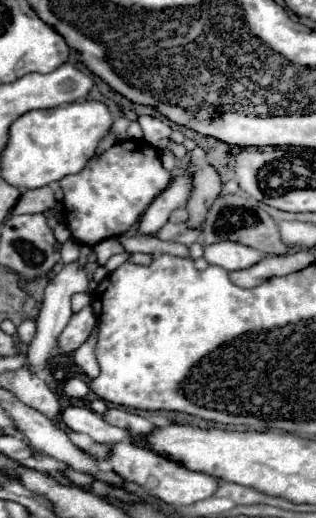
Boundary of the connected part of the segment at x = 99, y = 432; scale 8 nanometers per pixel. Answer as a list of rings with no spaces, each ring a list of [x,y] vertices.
[[[66,407],[62,411],[62,421],[76,433],[86,433],[90,435],[94,441],[98,443],[118,443],[118,441],[132,441],[132,443],[140,443],[140,439],[132,437],[126,429],[118,429],[108,425],[106,421],[102,421],[102,415],[94,413],[88,407]]]

